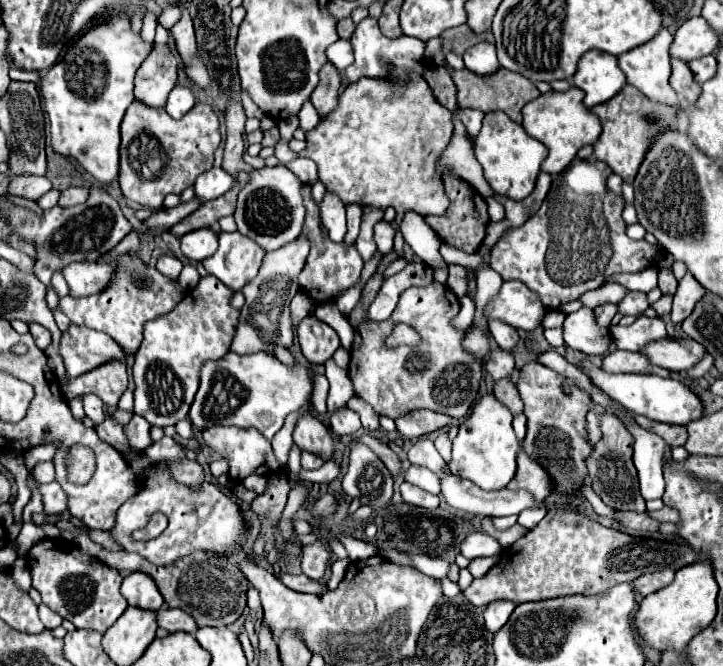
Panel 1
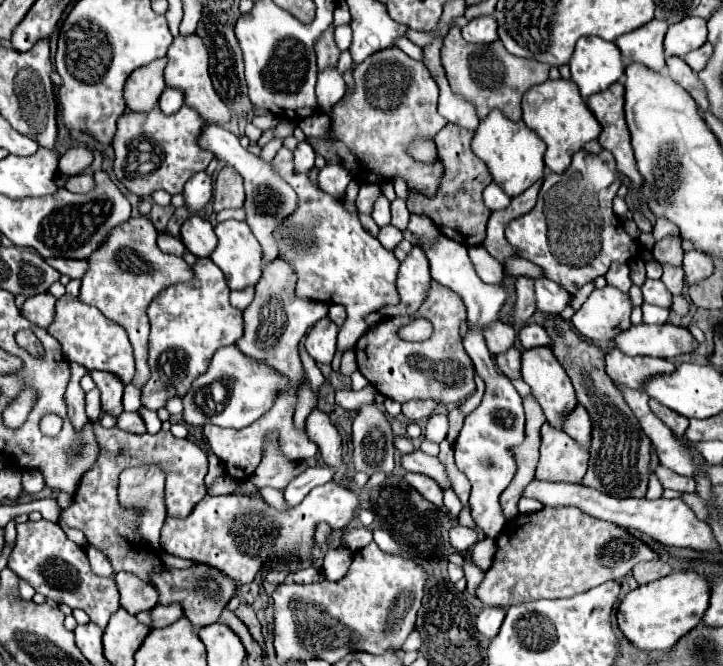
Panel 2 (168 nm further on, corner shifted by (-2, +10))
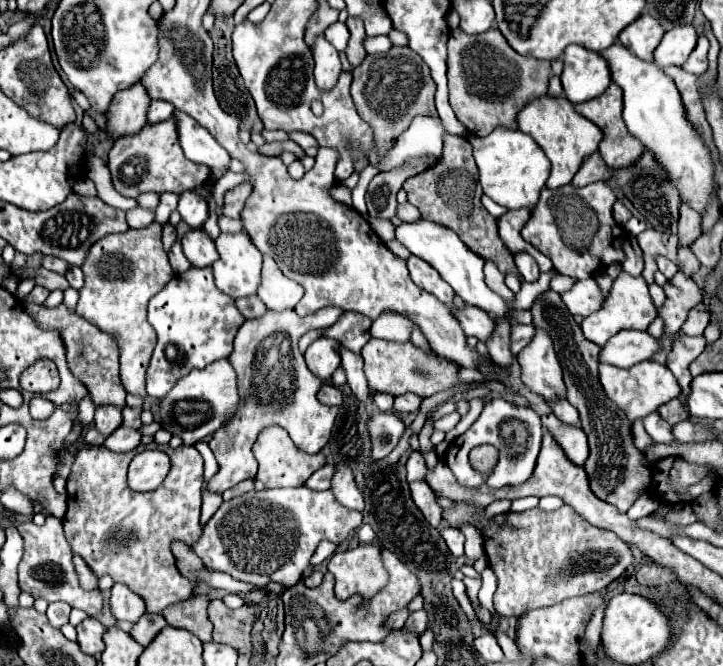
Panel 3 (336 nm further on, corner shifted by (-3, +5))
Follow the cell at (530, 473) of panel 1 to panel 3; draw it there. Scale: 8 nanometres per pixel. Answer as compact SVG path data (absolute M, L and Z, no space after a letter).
M553 413L543 415L541 419L543 419L543 427L551 431L551 435L555 437L555 441L559 441L559 445L567 453L569 461L573 461L575 465L583 465L585 459L589 457L587 435L583 433L583 429L559 421Z

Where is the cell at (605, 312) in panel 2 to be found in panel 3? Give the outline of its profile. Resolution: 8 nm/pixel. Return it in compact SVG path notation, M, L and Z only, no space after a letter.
M623 271L623 273L615 279L615 283L613 283L611 295L609 295L609 299L605 301L605 307L599 309L599 311L595 311L595 313L591 313L589 317L585 317L583 323L581 323L581 329L583 329L583 335L585 335L589 341L593 341L593 343L597 343L597 345L603 347L609 337L617 335L617 333L623 331L623 329L647 331L647 327L651 325L651 321L653 321L655 317L657 317L657 309L655 309L655 305L653 305L653 299L651 299L651 295L649 295L649 287L647 287L645 279L643 279L641 275L639 275L639 277L633 277L633 275L629 275L629 273Z

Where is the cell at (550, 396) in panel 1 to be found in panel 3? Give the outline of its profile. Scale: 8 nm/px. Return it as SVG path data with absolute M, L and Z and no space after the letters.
M535 329L535 337L517 355L523 383L543 399L565 397L561 365L557 361L553 341L545 329Z

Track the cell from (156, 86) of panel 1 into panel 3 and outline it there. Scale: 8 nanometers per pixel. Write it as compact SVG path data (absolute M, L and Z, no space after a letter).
M135 83L127 91L119 91L107 109L107 137L115 141L119 137L139 133L139 129L147 123L145 115L149 103L151 97L147 97L141 83Z

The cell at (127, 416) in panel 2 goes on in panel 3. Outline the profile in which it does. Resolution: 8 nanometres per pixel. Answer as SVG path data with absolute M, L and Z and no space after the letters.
M119 427L119 429L115 429L115 433L111 433L111 437L105 439L103 445L111 451L123 453L123 451L133 451L139 445L139 441L141 441L141 435L135 429Z

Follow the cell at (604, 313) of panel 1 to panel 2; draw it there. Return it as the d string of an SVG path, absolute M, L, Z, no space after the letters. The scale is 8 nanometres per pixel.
M612 264L608 268L608 272L604 274L606 284L618 288L620 292L628 292L630 290L630 278L628 278L628 266L626 264Z

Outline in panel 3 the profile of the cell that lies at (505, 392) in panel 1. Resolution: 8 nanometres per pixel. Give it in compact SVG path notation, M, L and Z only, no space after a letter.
M499 317L499 319L495 319L495 329L493 329L491 337L485 341L491 361L503 369L511 367L511 363L513 363L513 355L509 351L509 329L511 329L509 321L505 317Z

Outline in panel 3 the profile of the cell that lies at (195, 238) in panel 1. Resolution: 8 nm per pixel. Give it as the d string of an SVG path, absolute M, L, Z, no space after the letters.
M191 229L181 239L183 253L193 267L209 267L217 261L217 249L213 239L203 229Z

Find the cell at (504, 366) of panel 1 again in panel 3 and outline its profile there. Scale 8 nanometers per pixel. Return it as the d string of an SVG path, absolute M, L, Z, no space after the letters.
M465 303L461 307L453 307L451 313L459 321L459 325L467 337L473 335L479 341L487 341L487 337L493 331L493 319L487 317L487 313L475 305Z

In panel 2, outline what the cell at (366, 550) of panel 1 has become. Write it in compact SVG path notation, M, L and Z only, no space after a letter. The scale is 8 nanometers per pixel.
M328 482L328 484L312 488L310 494L304 498L304 502L290 508L288 512L278 512L272 506L268 506L264 500L256 500L250 496L236 496L236 494L204 496L204 500L200 500L186 518L178 518L178 516L166 518L162 536L160 536L160 548L172 556L204 562L214 568L220 568L220 562L222 562L222 572L226 572L230 578L234 578L240 584L250 584L266 558L278 558L278 556L290 556L290 554L298 558L308 558L314 548L316 524L326 522L332 529L346 528L350 520L356 516L356 510L358 510L356 494L342 488L336 482Z

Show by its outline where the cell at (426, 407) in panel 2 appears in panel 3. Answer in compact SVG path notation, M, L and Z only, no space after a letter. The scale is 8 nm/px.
M405 393L405 395L395 397L395 411L415 413L419 409L419 405L421 405L421 399L415 393Z

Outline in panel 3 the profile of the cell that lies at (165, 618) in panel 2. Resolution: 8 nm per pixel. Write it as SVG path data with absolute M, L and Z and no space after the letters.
M143 613L143 617L133 625L133 629L129 631L131 637L135 637L135 641L143 647L149 645L149 641L153 641L153 637L167 625L167 621L161 615L149 615Z

